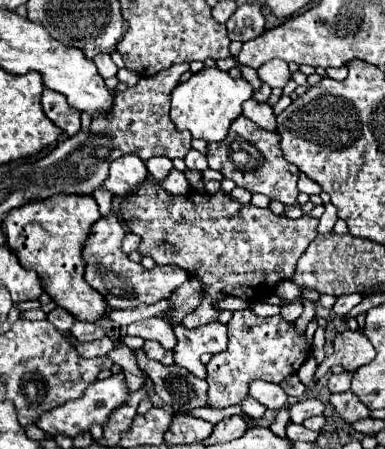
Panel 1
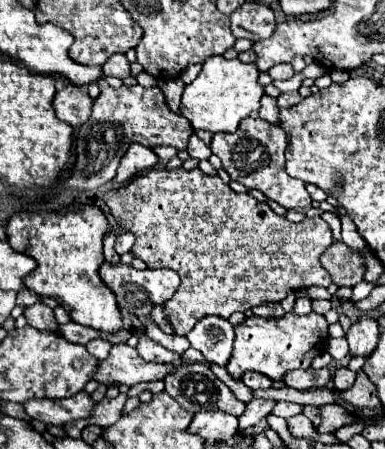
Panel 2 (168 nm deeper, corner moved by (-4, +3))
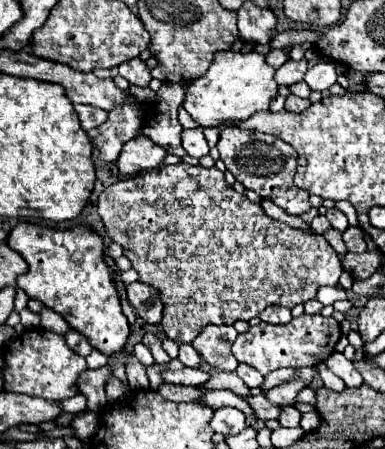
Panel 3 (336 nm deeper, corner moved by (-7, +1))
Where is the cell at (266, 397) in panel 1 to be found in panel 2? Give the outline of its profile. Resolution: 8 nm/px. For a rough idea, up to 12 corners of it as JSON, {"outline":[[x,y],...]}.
{"outline":[[245,372],[251,390],[271,388],[273,380],[259,372]]}

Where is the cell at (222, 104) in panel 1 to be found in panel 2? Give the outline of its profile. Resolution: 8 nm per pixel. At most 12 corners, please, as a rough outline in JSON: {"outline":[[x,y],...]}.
{"outline":[[205,60],[179,110],[195,130],[235,132],[259,110],[255,64]]}

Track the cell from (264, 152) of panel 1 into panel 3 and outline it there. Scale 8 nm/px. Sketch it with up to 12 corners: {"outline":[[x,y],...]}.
{"outline":[[224,126],[218,150],[244,188],[292,216],[312,208],[282,138]]}

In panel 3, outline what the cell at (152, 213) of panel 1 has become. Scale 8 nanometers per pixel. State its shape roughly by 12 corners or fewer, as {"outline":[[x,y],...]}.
{"outline":[[218,168],[110,184],[98,214],[158,290],[160,330],[292,308],[336,286],[320,236]]}

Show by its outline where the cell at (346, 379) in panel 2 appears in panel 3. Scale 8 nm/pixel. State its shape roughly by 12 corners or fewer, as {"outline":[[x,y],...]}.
{"outline":[[334,352],[326,360],[348,388],[362,386],[362,376],[344,354]]}

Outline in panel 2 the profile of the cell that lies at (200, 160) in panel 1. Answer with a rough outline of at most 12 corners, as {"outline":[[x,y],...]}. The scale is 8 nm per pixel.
{"outline":[[195,134],[189,138],[187,152],[191,158],[207,160],[211,148]]}

